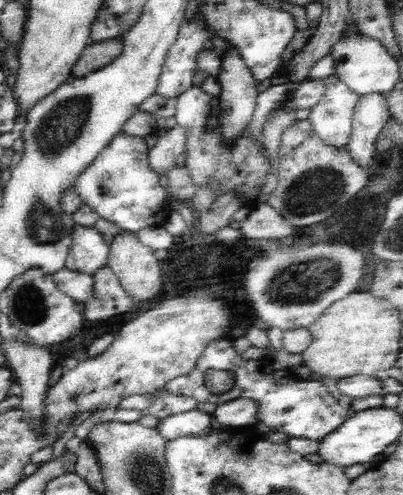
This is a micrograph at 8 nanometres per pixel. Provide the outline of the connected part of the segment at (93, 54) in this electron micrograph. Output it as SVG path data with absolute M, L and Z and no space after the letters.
M119 38L89 43L72 69L75 78L85 77L88 73L103 69L123 52L124 41Z

